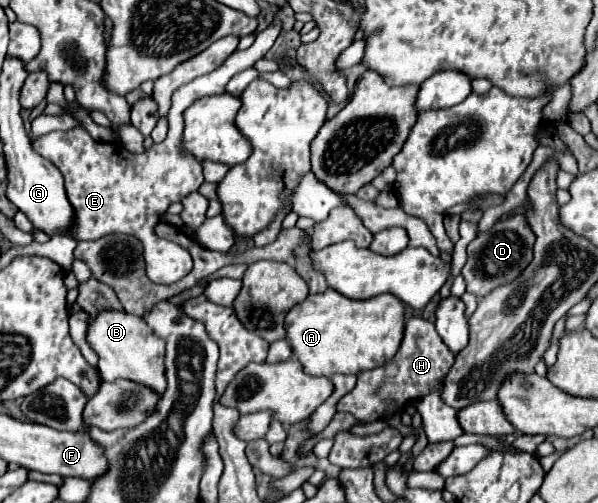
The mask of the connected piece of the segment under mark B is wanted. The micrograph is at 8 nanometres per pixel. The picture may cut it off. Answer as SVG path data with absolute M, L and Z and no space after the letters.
M98 310L98 314L88 320L86 342L98 354L98 372L102 380L112 382L116 378L130 378L138 384L150 386L158 394L166 390L164 342L152 334L140 316L124 310Z

